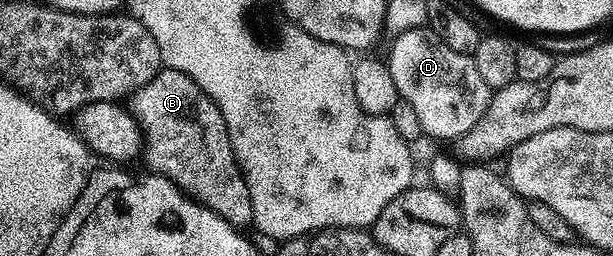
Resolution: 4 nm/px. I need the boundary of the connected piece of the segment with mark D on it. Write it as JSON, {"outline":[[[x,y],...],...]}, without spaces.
{"outline":[[[421,28],[418,30],[407,30],[395,35],[391,39],[392,47],[388,50],[386,61],[390,68],[390,76],[394,76],[394,84],[398,88],[401,99],[414,113],[418,115],[418,124],[422,124],[424,134],[432,138],[452,138],[459,140],[478,120],[482,120],[482,112],[486,112],[488,102],[492,99],[493,91],[489,90],[486,80],[478,73],[478,64],[470,54],[454,52],[446,43],[433,34],[431,29]]]}

